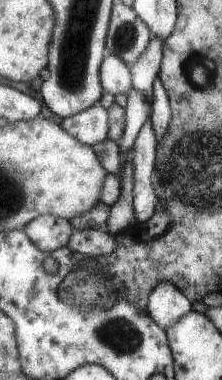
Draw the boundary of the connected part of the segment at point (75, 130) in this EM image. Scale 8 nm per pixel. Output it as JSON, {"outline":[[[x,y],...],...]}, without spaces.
{"outline":[[[97,101],[92,107],[64,119],[62,126],[80,143],[92,145],[108,137],[109,110]]]}

